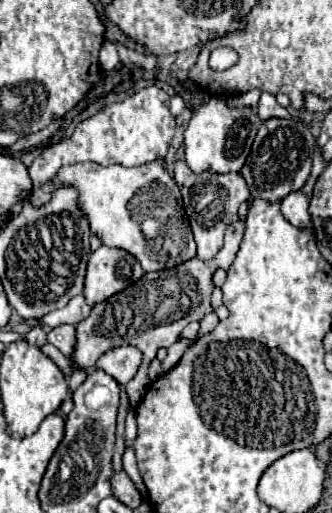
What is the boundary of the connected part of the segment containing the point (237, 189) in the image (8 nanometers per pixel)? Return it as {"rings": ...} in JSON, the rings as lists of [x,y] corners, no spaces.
{"rings":[[[185,146],[179,148],[177,160],[175,160],[175,182],[183,196],[183,206],[189,216],[189,224],[197,242],[197,258],[199,260],[211,260],[223,246],[225,230],[231,222],[235,222],[237,208],[241,202],[249,198],[249,188],[245,184],[245,178],[239,172],[227,172],[227,174],[215,174],[215,172],[201,172],[195,174],[185,164]]]}

